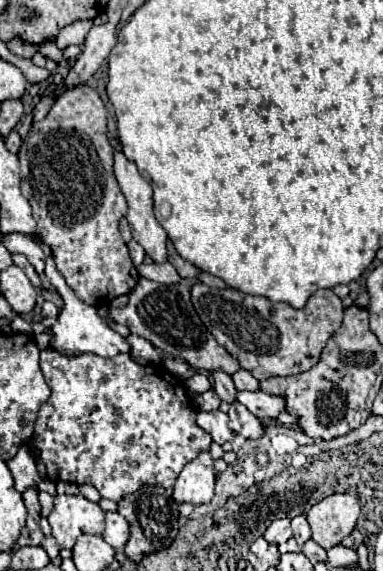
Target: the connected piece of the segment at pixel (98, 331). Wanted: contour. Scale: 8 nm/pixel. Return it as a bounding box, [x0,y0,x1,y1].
[34,256,130,358]

